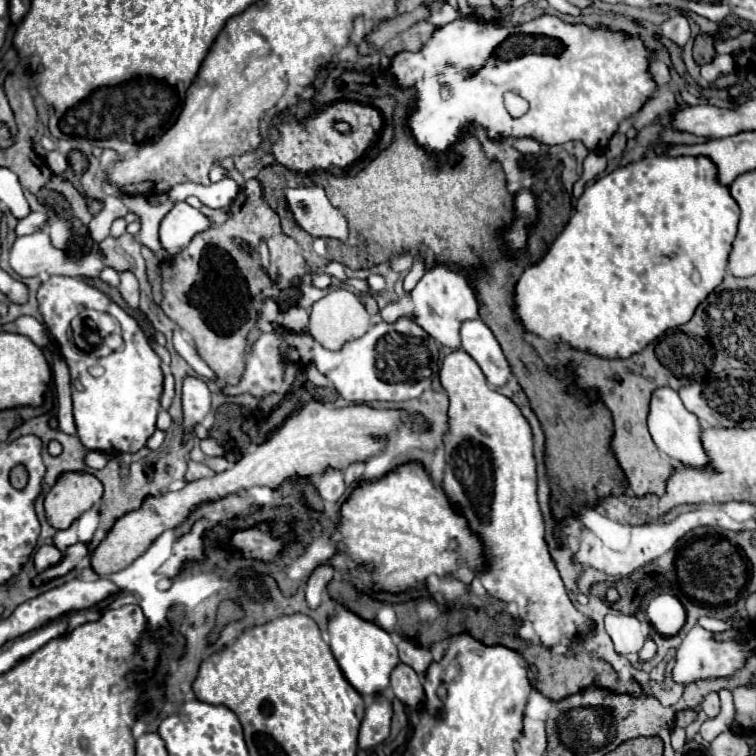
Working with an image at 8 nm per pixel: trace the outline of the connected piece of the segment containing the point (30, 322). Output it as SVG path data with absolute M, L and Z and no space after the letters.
M19 317L17 321L3 325L3 329L5 329L5 331L11 331L11 333L19 333L19 335L29 337L37 347L45 347L45 345L47 345L45 325L39 323L39 321L33 319L33 317Z

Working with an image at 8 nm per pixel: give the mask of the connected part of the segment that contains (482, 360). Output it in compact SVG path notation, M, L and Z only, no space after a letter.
M471 319L461 325L461 347L477 361L489 385L501 387L507 383L511 377L509 363L493 331L481 319Z

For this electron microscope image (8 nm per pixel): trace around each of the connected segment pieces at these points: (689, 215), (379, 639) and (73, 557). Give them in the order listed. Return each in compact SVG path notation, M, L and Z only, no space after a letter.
M645 155L641 161L619 167L609 175L601 177L599 181L585 187L583 195L577 201L573 217L569 219L561 235L555 239L555 243L549 247L549 251L537 263L531 263L523 269L515 285L515 297L513 297L515 319L525 327L527 333L533 333L547 341L559 337L559 341L569 345L571 349L593 353L595 357L631 357L633 353L639 353L641 349L645 349L645 345L649 345L667 329L673 329L689 321L697 305L723 281L723 275L727 269L727 255L731 251L731 243L737 233L737 221L739 221L739 207L731 197L729 187L717 181L717 169L709 157Z
M337 605L335 613L327 617L327 631L331 637L331 651L347 677L347 681L361 693L361 695L375 695L383 693L389 685L389 675L393 667L399 663L397 647L391 639L391 635L381 629L373 621L365 621L353 611L349 611L345 605Z
M77 543L77 545L71 545L67 551L65 551L65 557L59 565L47 569L45 573L39 573L37 579L35 579L35 585L41 585L43 581L49 581L53 577L61 577L61 575L67 575L71 569L75 569L81 559L87 555L87 549L89 549L89 543Z

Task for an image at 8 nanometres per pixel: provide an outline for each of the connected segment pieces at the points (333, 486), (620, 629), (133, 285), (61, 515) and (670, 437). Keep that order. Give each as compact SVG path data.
M329 469L327 473L323 473L321 477L315 479L315 487L317 487L321 499L325 499L329 503L337 503L343 497L343 493L345 493L343 471Z
M607 615L605 629L611 635L617 653L637 653L645 643L645 627L635 615Z
M119 273L121 283L119 283L119 291L123 295L123 299L127 301L129 307L137 309L139 307L139 285L137 279L133 277L133 273Z
M65 473L45 495L45 513L53 529L67 529L103 497L103 485L93 475Z
M657 387L653 391L651 401L649 401L647 425L649 425L649 433L651 433L653 441L655 441L655 445L663 453L667 453L673 461L685 463L685 465L691 465L691 467L705 467L707 465L707 455L705 455L705 451L701 447L701 441L699 441L701 425L699 425L697 417L693 417L693 413L689 413L685 409L685 405L681 403L675 389Z

